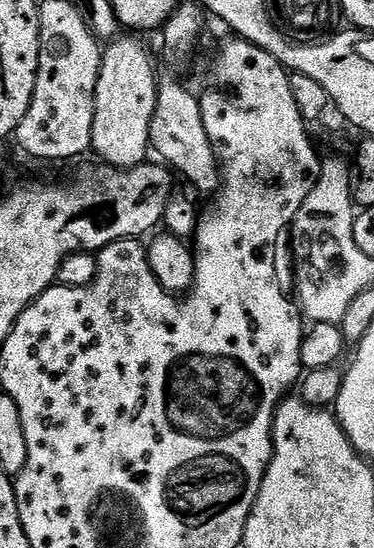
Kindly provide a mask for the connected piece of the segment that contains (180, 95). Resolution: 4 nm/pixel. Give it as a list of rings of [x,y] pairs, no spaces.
[[[167,78],[158,83],[155,111],[151,120],[150,149],[160,154],[162,161],[176,175],[184,174],[191,186],[196,186],[203,194],[214,195],[221,185],[219,162],[215,158],[215,149],[211,147],[209,136],[205,132],[205,120],[201,116],[199,98],[191,95],[185,87],[173,79]]]

